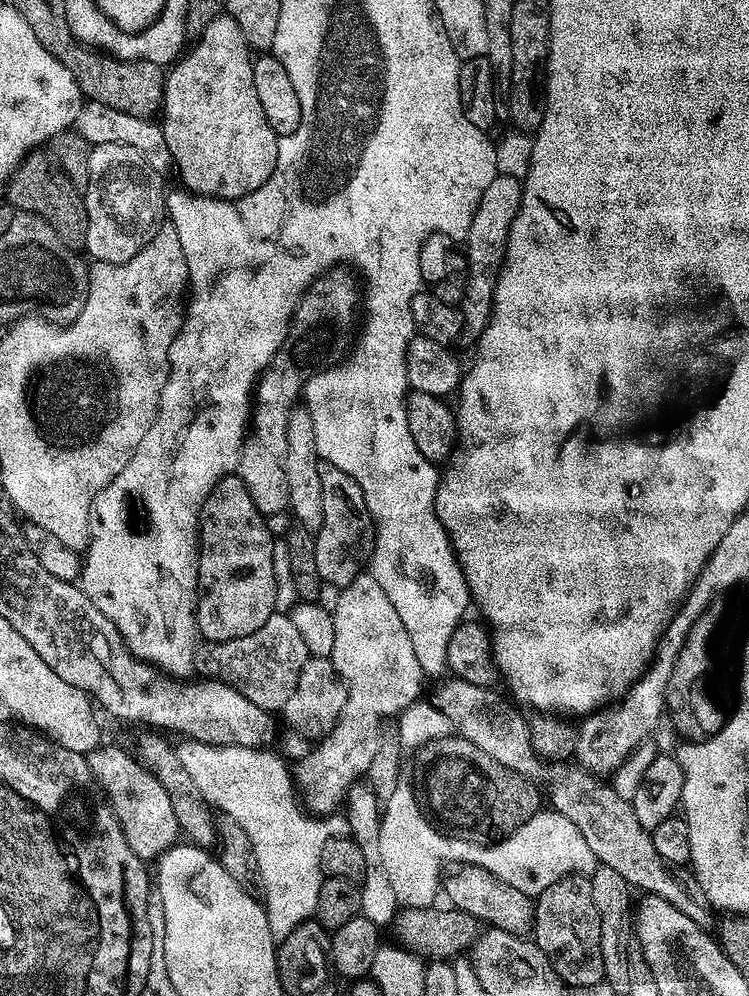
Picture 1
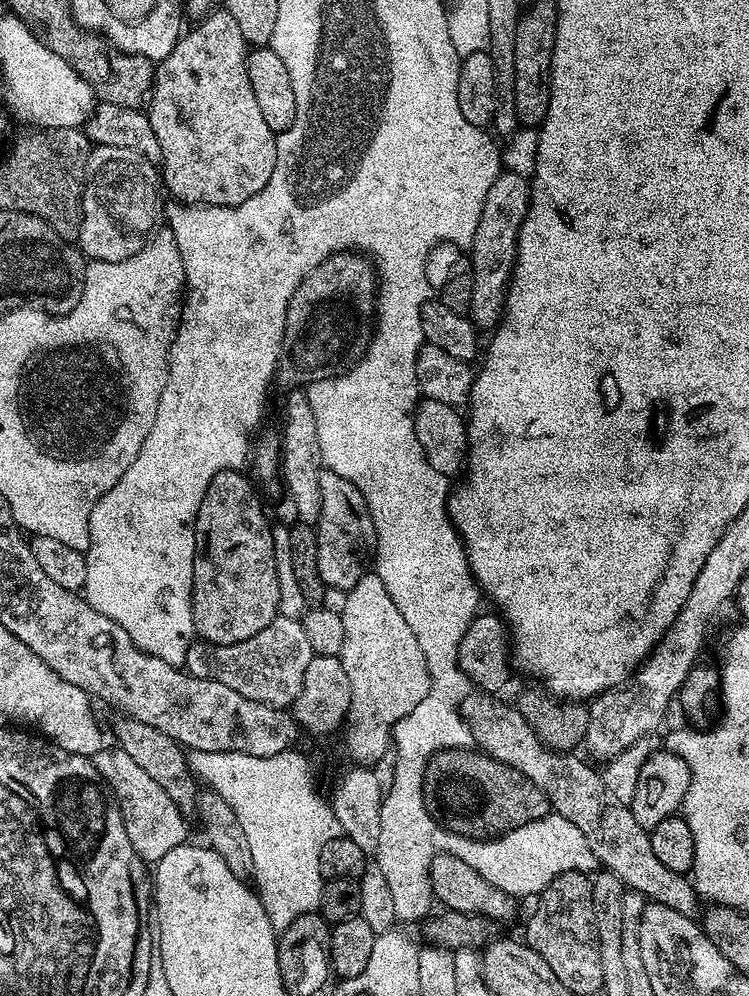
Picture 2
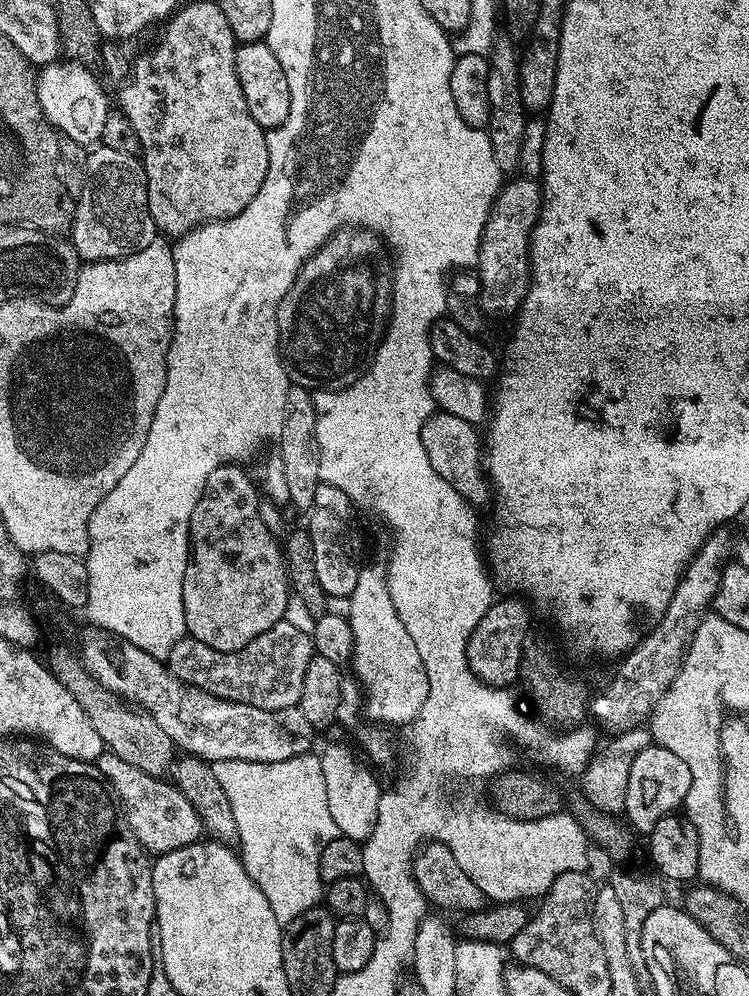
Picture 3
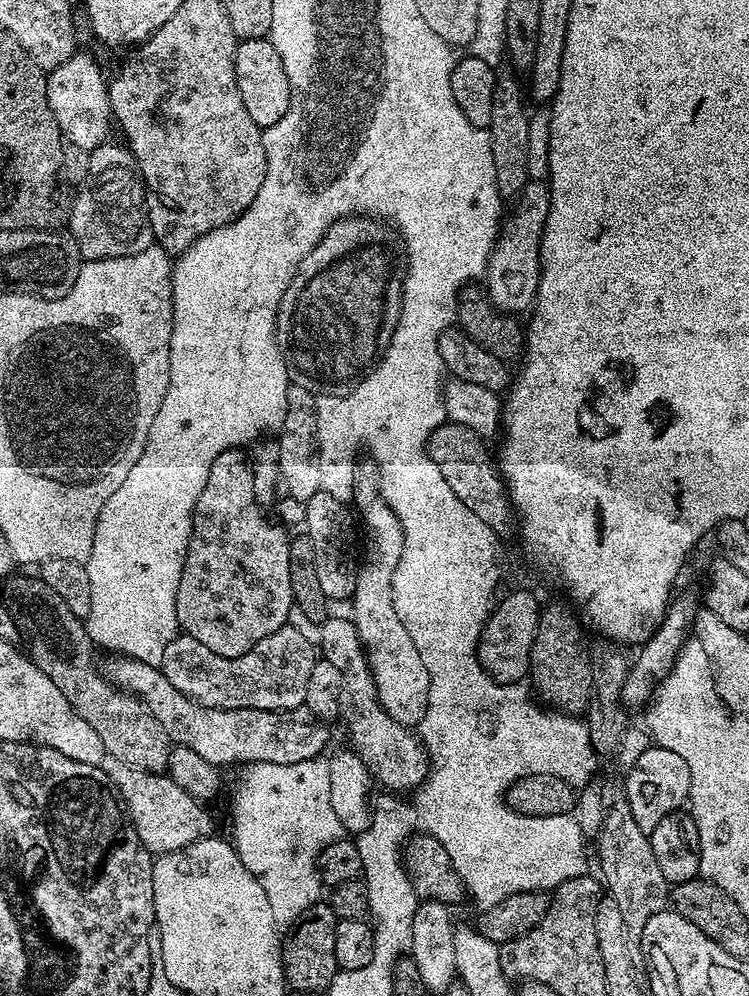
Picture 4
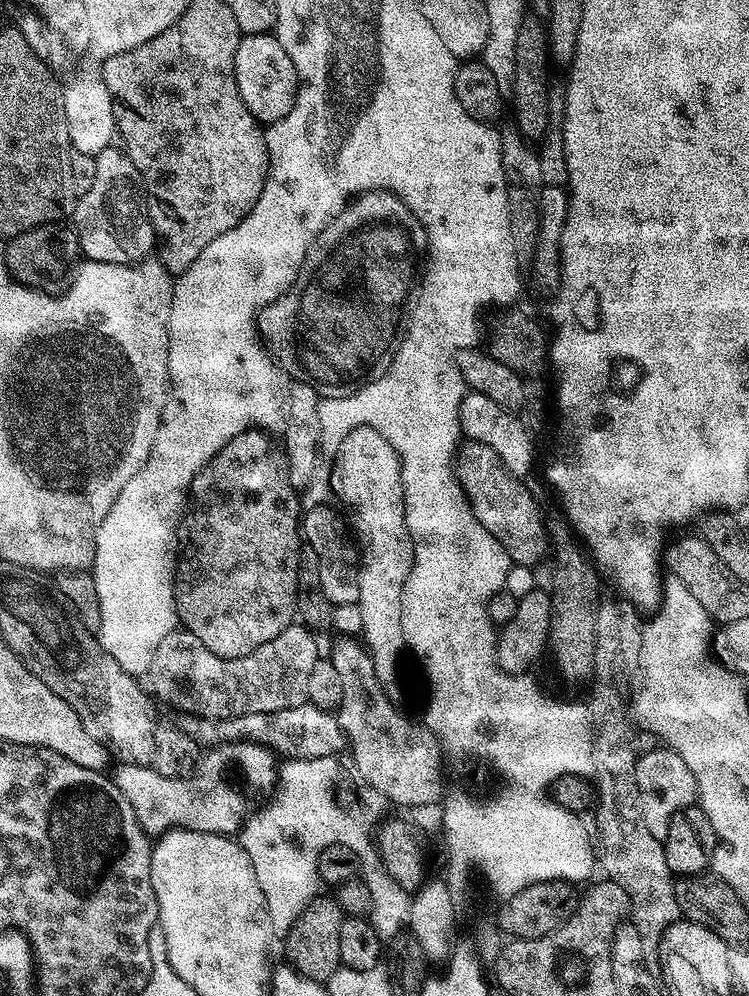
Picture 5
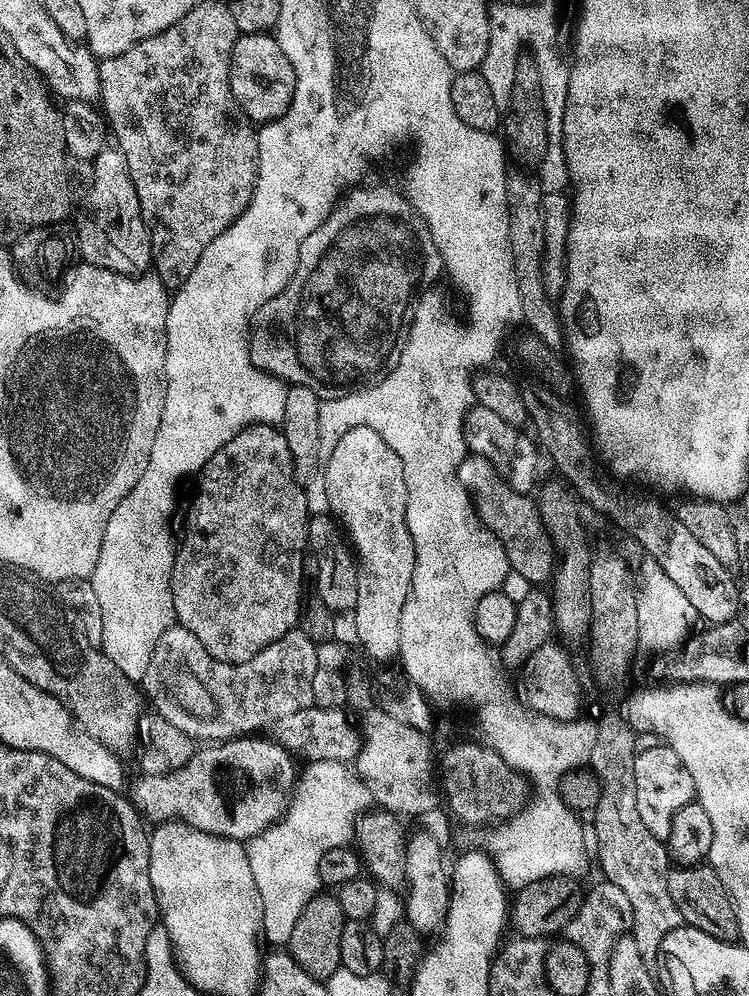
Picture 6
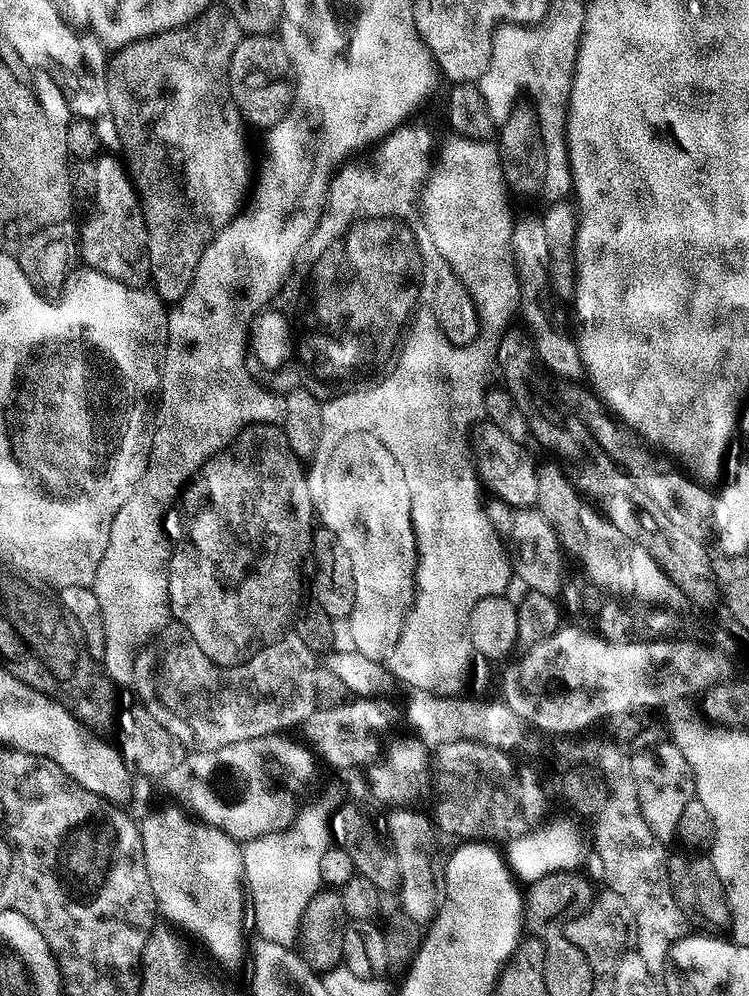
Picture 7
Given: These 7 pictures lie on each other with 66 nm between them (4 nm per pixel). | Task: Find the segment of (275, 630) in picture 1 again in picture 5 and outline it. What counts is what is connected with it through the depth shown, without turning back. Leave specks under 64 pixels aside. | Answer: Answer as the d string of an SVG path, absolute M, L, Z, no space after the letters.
M294 622L278 638L270 638L270 642L258 646L250 654L238 659L224 659L202 646L194 634L177 630L166 634L152 655L152 661L146 673L146 680L166 700L186 712L197 712L200 716L210 716L214 720L228 720L231 716L247 718L263 712L277 712L294 706L308 703L308 685L310 674L314 670L314 662L321 659L315 646L316 636L303 624Z

